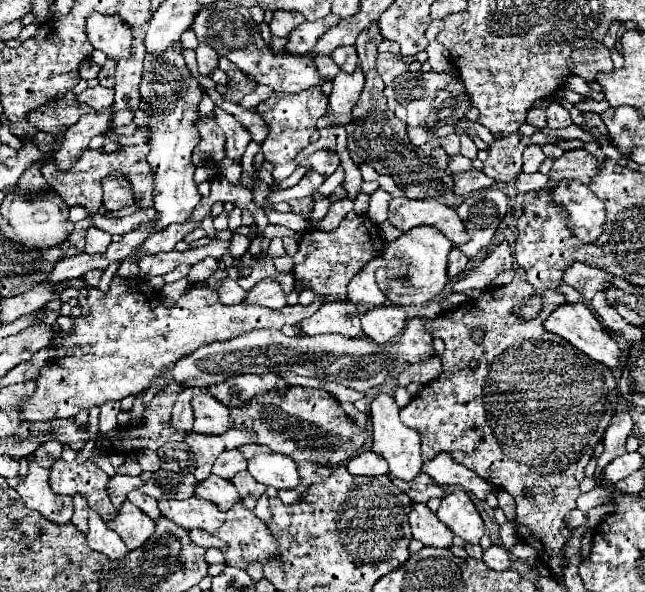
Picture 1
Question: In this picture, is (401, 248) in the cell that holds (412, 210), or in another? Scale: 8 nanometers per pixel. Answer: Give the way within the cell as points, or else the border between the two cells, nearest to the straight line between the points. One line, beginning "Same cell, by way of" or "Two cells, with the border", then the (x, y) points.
Two cells, with the border (403, 232), (421, 227), (422, 225), (431, 225), (444, 233), (455, 246)

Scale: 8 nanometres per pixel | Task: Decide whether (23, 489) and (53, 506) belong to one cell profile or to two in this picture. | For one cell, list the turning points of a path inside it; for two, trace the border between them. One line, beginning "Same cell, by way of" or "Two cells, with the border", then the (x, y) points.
Same cell, by way of (38, 495)

